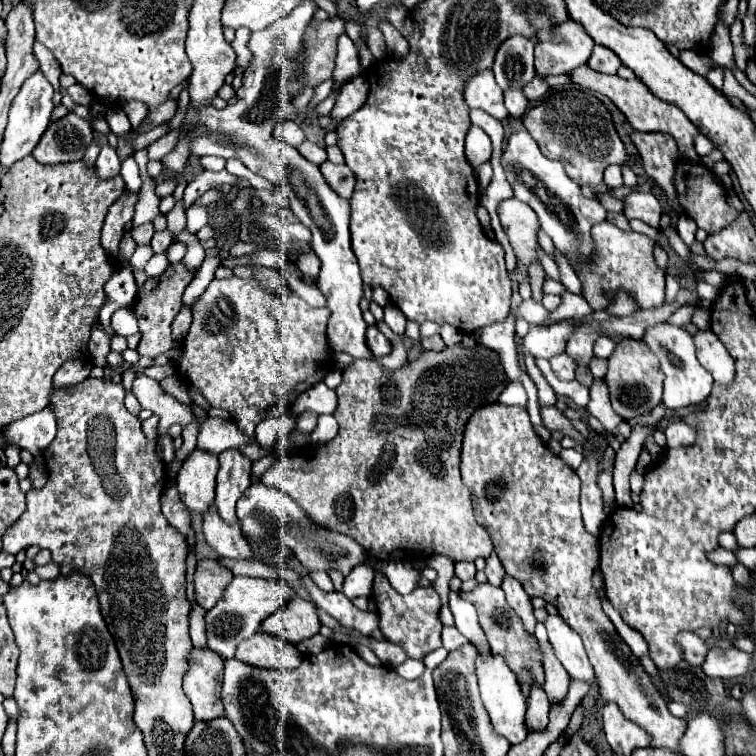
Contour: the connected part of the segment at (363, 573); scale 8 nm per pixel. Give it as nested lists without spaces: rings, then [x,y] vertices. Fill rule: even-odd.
[[[364,562],[358,564],[344,578],[344,596],[350,600],[354,600],[356,596],[370,596],[372,580],[374,580],[374,570]]]

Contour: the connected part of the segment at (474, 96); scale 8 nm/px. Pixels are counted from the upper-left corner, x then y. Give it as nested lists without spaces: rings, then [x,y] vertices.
[[[484,70],[484,72],[476,74],[472,80],[468,80],[468,84],[464,88],[464,98],[468,100],[470,108],[480,108],[496,120],[508,118],[502,90],[496,84],[490,70]]]

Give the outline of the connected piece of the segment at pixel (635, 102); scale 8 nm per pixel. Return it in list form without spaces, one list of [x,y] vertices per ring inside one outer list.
[[[578,66],[574,68],[572,72],[568,72],[570,80],[578,86],[584,86],[584,88],[590,88],[592,92],[598,92],[598,94],[604,94],[608,96],[618,108],[620,112],[628,118],[628,122],[632,124],[634,130],[640,130],[640,132],[670,132],[678,144],[678,156],[680,160],[688,160],[692,164],[698,164],[698,154],[694,150],[694,136],[698,134],[698,128],[688,120],[688,116],[674,104],[670,102],[664,102],[660,98],[656,98],[648,86],[644,82],[640,82],[638,78],[636,80],[622,80],[620,76],[608,76],[608,74],[600,74],[588,66]]]

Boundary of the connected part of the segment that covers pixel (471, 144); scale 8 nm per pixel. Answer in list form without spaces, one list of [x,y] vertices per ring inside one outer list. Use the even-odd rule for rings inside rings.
[[[470,128],[466,136],[466,158],[468,162],[478,168],[482,162],[488,162],[492,154],[492,142],[482,128]]]

